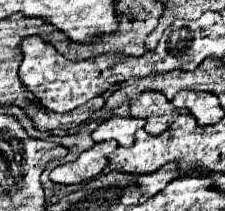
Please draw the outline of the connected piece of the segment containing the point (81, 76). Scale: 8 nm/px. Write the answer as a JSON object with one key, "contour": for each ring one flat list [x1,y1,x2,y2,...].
{"contour":[[27,36,21,42,23,62,19,68,21,82,41,100,41,104,51,112,71,112,77,106,89,102,95,96,101,96,105,90,123,82,131,76,149,76,153,74,153,64,147,60,149,56,117,56,103,54,89,60,67,60,63,58,51,44,43,42,39,36]]}

